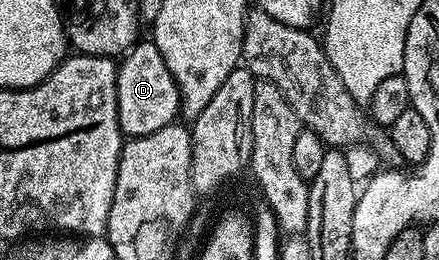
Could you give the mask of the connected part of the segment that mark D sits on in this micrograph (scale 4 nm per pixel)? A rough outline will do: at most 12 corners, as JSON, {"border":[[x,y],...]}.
{"border":[[141,40],[120,59],[122,135],[174,125],[179,88],[159,48]]}

